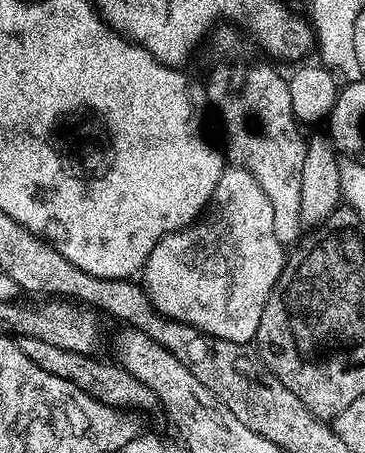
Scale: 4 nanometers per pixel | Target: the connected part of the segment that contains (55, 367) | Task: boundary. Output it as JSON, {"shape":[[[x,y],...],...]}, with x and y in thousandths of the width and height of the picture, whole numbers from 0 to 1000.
{"shape":[[[49,742],[47,755],[58,779],[90,797],[90,806],[123,815],[123,823],[145,823],[145,832],[167,832],[167,841],[189,841],[189,850],[211,850],[222,868],[244,868],[271,890],[293,898],[345,903],[359,912],[395,912],[392,907],[436,907],[441,892],[430,868],[397,850],[397,841],[375,841],[364,823],[353,823],[323,799],[301,790],[271,792],[260,784],[200,779],[189,770],[156,770],[156,762],[134,762],[134,753],[101,753],[101,744]]]}

